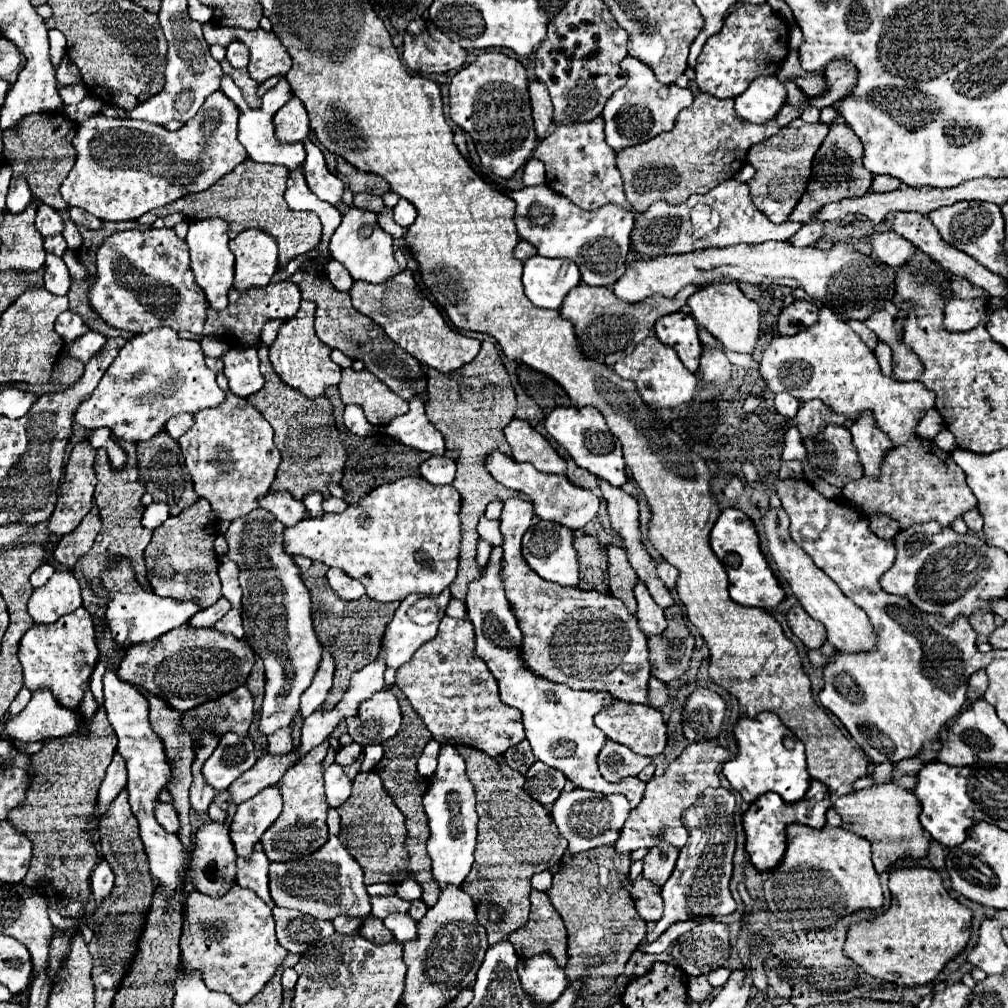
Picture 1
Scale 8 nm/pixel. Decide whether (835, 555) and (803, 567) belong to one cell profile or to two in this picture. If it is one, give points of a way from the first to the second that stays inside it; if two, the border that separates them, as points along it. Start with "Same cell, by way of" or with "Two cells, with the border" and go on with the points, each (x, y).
Two cells, with the border (788, 515), (789, 531), (792, 540), (810, 556), (814, 564), (822, 572), (825, 572), (836, 582), (840, 590), (857, 606)

